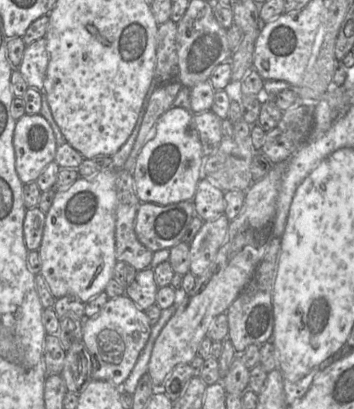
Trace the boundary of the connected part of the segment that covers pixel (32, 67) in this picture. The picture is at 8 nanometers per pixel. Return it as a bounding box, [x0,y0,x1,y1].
[18,38,49,91]

